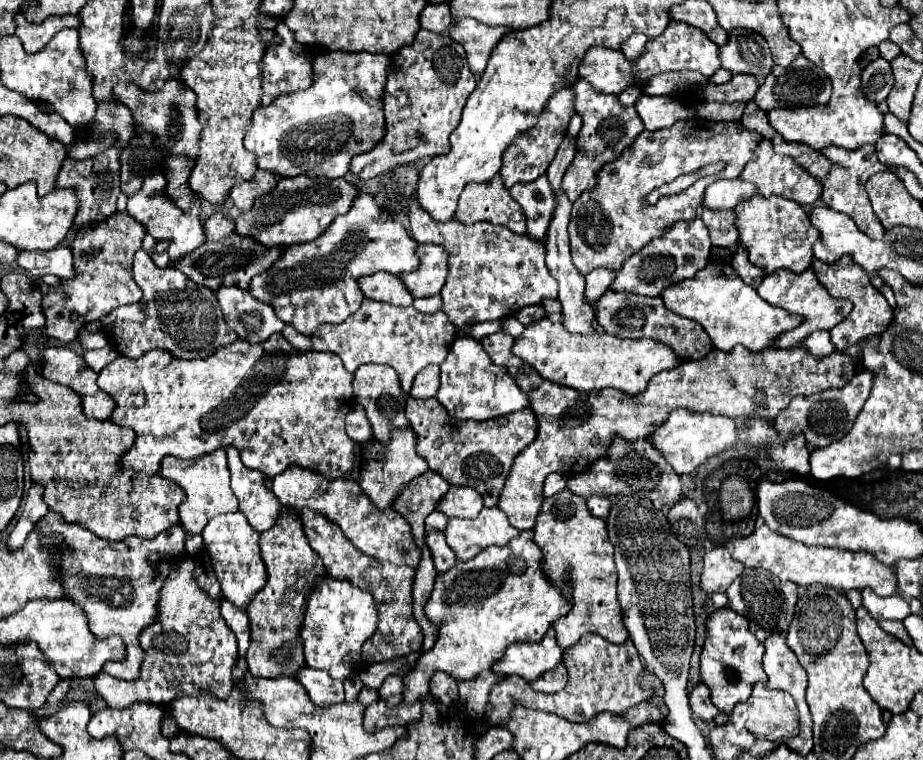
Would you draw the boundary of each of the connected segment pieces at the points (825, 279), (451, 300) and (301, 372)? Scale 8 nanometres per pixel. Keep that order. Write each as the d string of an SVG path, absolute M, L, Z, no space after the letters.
M842 256L838 262L824 264L820 260L814 260L812 268L816 270L821 284L828 290L829 294L834 298L849 299L854 304L852 312L830 330L832 334L832 342L838 346L838 350L852 346L854 342L870 336L870 334L882 334L888 330L888 326L894 320L894 310L888 306L886 298L870 284L870 276L850 258L850 256Z
M410 194L406 202L406 212L410 216L410 232L416 242L426 240L430 244L442 244L442 248L448 252L448 280L442 288L442 312L446 312L456 328L470 322L512 316L524 306L554 298L556 286L544 262L546 248L542 242L514 234L506 226L488 222L476 222L472 226L458 220L434 222L426 210L414 202L414 194Z
M274 334L260 344L236 340L218 348L210 358L180 360L170 358L166 350L150 350L134 360L118 356L102 368L98 386L116 400L112 420L136 432L132 450L122 458L122 468L156 474L164 456L192 460L212 454L218 448L234 446L244 466L260 470L268 478L282 474L288 466L302 466L326 478L342 478L354 464L354 442L344 432L344 418L354 400L352 378L338 354L316 350L300 352L282 334Z

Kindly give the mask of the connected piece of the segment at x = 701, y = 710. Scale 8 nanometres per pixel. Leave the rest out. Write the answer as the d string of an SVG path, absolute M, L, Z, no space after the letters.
M698 684L692 692L690 692L690 706L692 712L702 718L702 720L712 720L718 714L718 708L712 704L710 700L710 690L706 684Z

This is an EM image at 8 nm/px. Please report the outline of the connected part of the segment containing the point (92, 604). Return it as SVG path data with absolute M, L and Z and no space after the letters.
M50 512L36 524L36 528L44 534L46 544L52 544L54 534L62 534L62 540L68 548L60 554L58 562L62 566L66 598L84 608L92 634L98 638L118 634L126 642L126 660L106 664L104 672L122 680L138 678L144 658L144 650L138 642L140 632L150 626L150 622L154 622L154 618L158 616L158 594L170 570L176 568L178 560L186 558L186 532L182 530L182 526L172 526L158 534L154 540L128 536L122 542L110 542L98 538L78 524L66 524L56 512Z

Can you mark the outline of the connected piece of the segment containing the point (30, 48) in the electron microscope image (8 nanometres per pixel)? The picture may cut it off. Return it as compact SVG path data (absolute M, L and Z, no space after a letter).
M18 10L14 20L16 20L16 36L20 38L20 42L28 54L40 52L56 32L60 32L64 28L76 28L76 30L80 28L80 16L46 18L46 22L28 22L26 16L22 14L22 10Z

